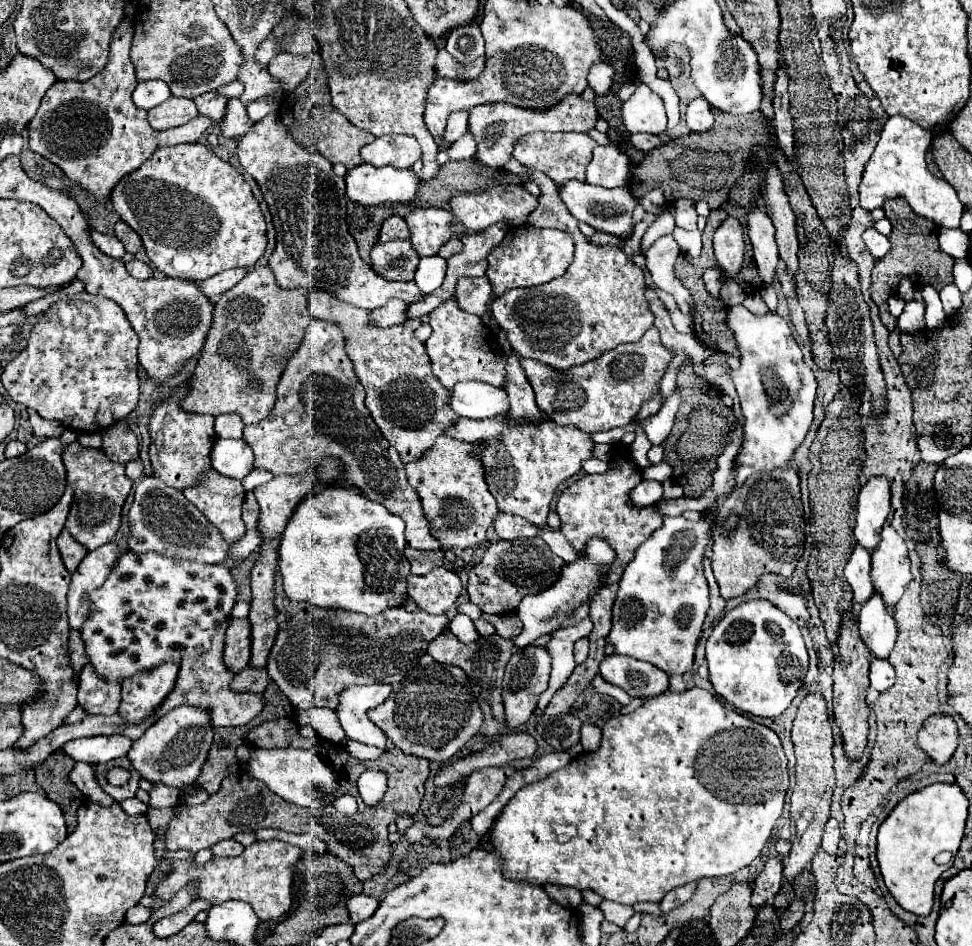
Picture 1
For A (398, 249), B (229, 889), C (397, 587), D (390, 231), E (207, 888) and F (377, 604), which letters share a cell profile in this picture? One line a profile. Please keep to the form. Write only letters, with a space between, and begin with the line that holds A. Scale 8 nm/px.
A
B E
C F
D

